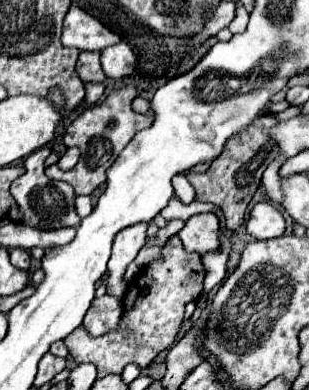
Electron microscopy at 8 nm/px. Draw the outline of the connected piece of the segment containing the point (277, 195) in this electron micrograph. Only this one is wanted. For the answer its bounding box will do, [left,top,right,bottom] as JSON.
[262,156,284,202]

